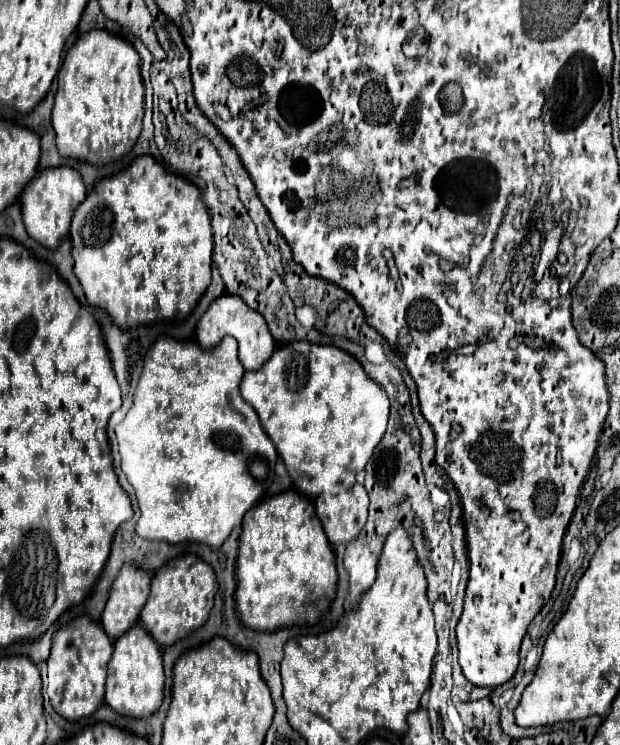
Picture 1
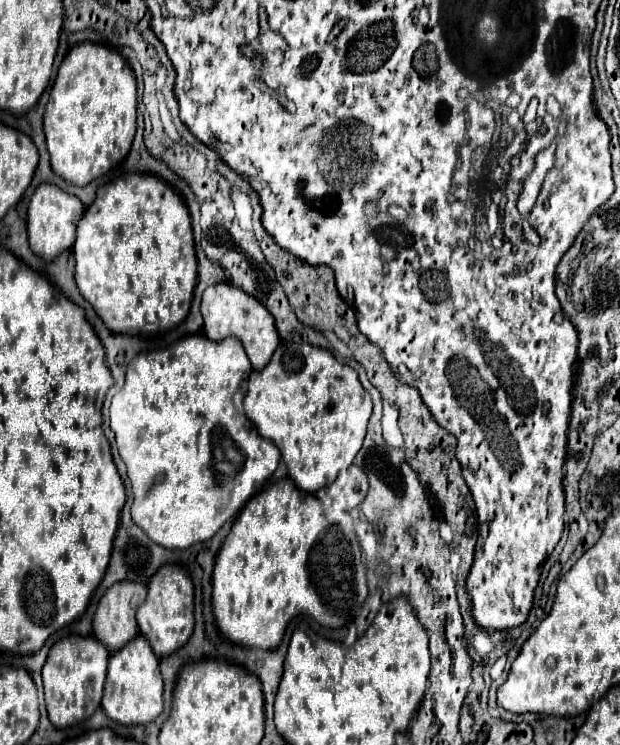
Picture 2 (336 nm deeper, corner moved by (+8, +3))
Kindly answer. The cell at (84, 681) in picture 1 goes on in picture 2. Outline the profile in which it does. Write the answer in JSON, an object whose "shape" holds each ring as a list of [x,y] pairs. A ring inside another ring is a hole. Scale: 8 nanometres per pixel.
{"shape":[[[71,635],[57,641],[50,649],[41,675],[48,718],[56,728],[78,724],[100,706],[110,652],[92,636]]]}

